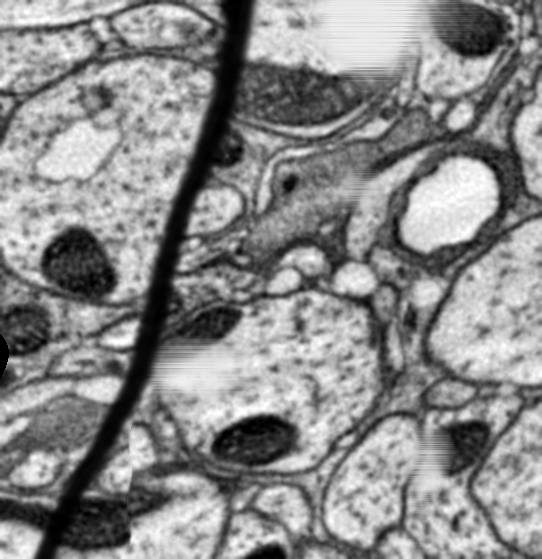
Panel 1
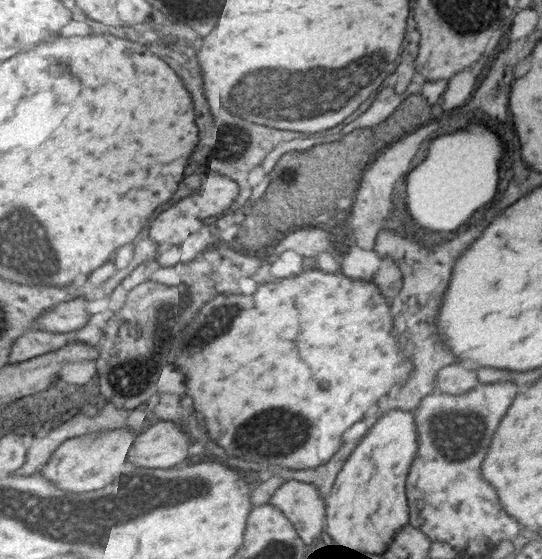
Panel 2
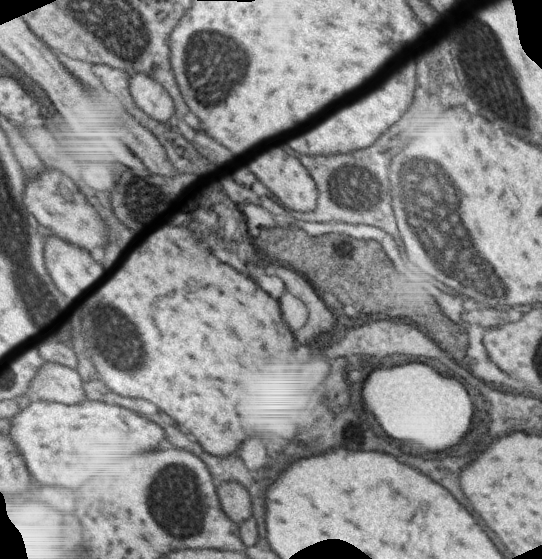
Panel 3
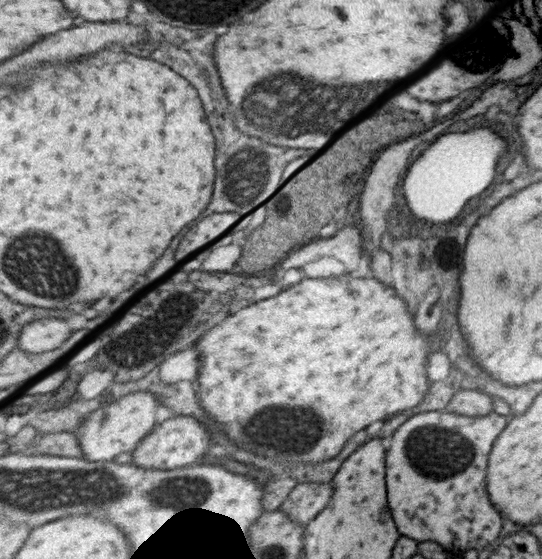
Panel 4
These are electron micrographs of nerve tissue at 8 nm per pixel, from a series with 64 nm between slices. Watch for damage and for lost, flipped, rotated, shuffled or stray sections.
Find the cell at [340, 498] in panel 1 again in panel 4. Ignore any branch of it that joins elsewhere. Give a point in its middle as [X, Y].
[355, 535]

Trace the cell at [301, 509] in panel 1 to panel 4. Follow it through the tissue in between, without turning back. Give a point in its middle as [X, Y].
[307, 500]

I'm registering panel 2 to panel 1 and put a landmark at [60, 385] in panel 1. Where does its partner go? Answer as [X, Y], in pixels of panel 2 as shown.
[29, 369]

